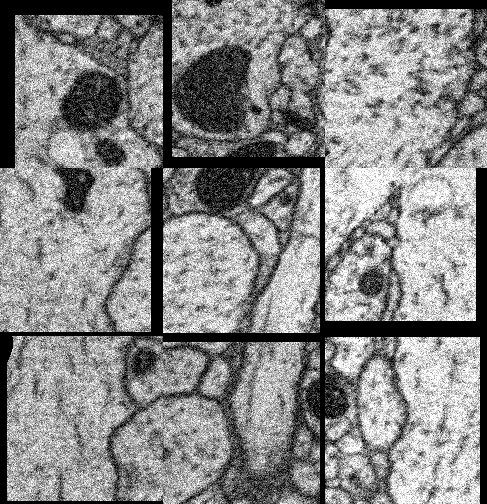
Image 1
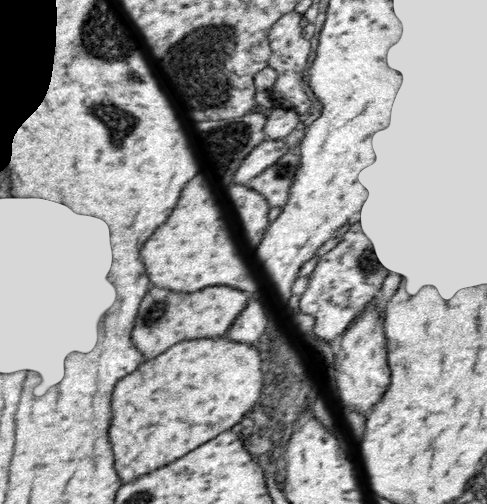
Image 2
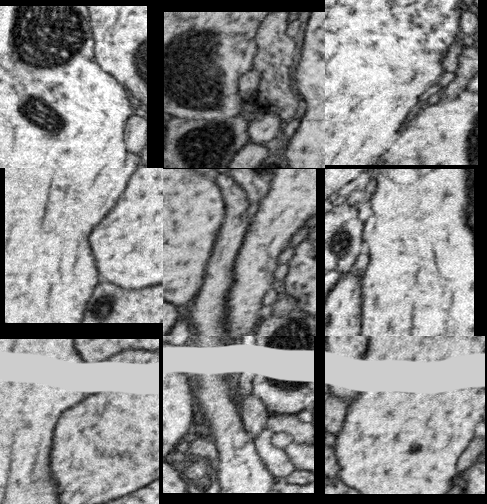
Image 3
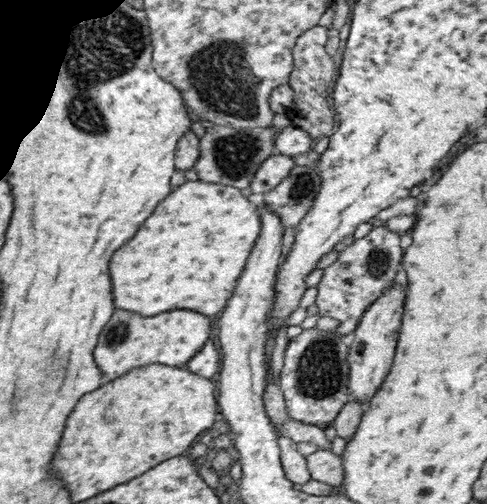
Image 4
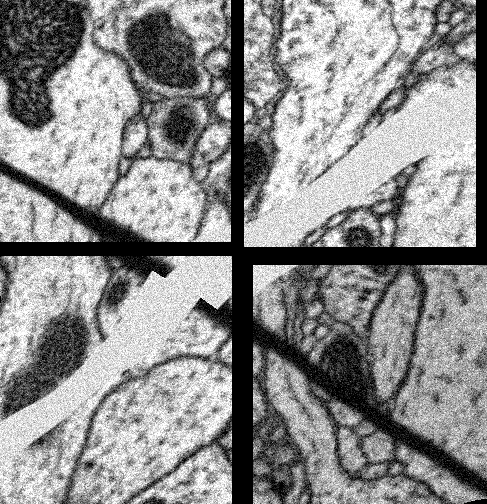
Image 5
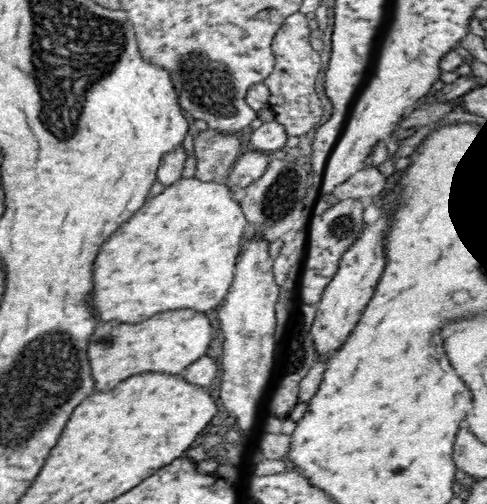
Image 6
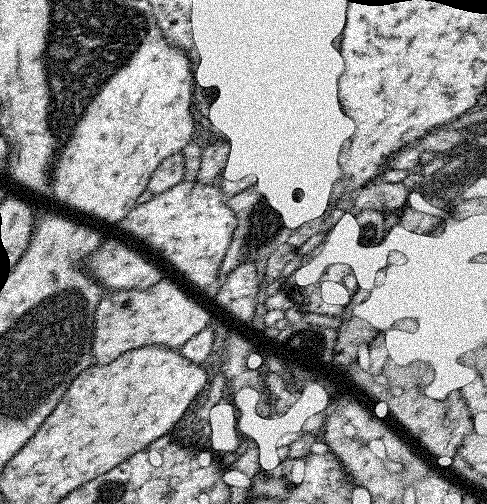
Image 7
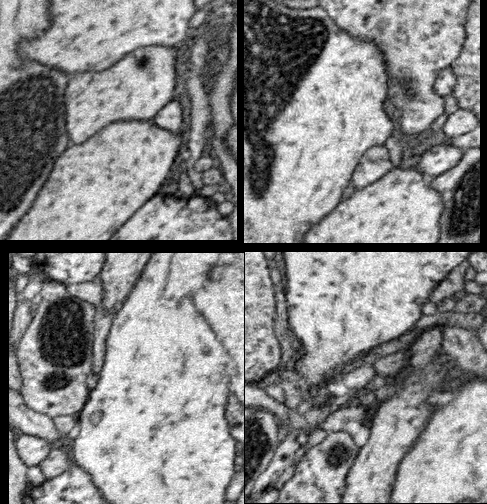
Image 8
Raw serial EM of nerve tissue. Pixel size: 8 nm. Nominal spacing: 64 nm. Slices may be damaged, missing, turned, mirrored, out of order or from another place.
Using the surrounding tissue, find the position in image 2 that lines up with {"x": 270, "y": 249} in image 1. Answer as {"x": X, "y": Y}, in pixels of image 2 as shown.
{"x": 255, "y": 223}

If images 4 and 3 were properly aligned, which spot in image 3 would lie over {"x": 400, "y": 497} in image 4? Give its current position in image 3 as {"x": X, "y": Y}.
{"x": 388, "y": 476}

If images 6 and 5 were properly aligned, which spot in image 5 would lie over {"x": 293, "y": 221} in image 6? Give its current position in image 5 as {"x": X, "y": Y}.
{"x": 259, "y": 202}

